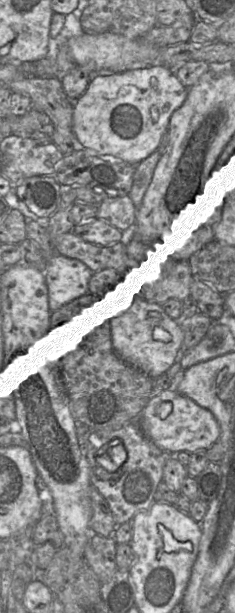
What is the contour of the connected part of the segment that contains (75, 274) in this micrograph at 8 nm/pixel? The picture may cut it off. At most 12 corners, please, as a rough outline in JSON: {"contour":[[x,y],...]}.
{"contour":[[54,254],[44,271],[50,311],[88,294],[82,261]]}

